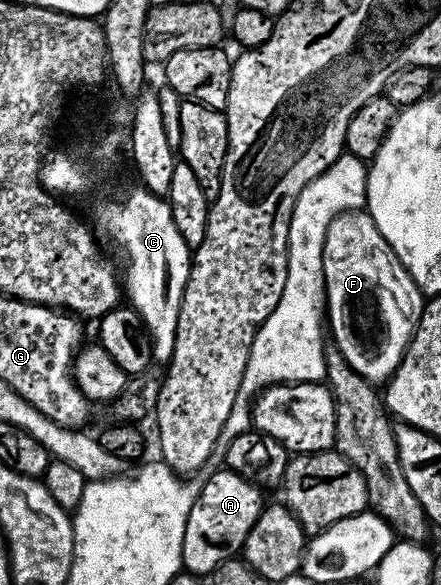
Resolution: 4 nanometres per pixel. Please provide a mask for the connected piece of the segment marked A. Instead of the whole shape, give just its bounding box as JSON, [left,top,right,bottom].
[188,467,266,554]

